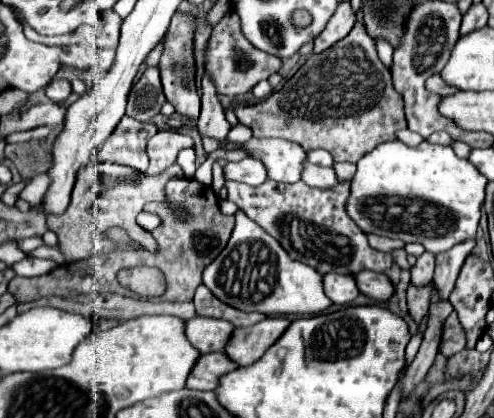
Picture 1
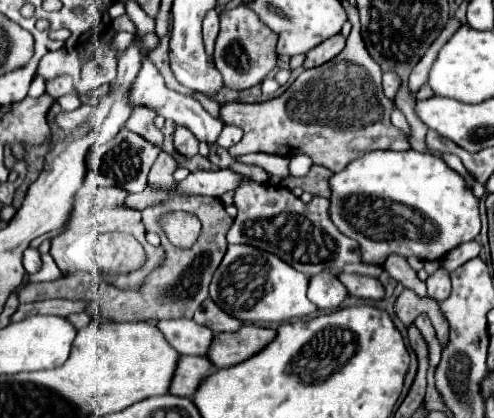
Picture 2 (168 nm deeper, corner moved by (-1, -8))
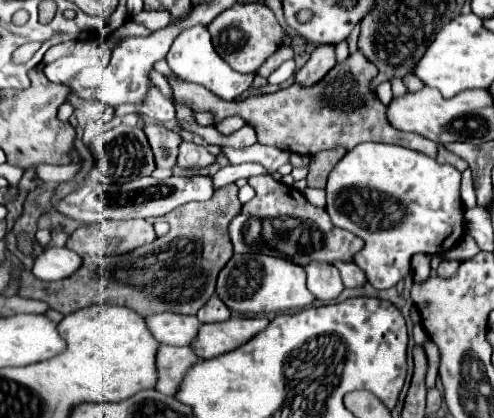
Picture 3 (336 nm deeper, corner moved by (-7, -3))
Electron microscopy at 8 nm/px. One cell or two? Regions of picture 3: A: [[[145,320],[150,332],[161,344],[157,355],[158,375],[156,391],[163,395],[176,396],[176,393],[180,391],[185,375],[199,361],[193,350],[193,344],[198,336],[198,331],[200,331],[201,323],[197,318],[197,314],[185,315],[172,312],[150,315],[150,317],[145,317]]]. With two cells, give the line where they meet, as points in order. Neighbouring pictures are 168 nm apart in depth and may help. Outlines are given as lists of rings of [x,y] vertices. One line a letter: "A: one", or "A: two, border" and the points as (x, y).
A: two, border (161, 345), (177, 345), (192, 346)

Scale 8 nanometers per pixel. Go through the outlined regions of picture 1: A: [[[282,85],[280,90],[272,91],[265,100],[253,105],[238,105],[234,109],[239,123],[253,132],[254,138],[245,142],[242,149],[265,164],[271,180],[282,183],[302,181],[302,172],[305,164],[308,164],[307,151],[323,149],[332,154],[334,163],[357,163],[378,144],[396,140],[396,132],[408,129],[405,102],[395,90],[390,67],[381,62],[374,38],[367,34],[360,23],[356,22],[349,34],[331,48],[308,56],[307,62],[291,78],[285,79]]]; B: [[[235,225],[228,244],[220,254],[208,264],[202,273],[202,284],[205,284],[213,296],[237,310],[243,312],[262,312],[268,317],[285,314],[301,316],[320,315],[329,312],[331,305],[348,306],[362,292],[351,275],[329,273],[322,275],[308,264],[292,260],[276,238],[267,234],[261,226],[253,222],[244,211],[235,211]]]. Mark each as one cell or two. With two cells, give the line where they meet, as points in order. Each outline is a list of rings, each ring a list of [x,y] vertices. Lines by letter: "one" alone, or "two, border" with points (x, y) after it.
A: two, border (254, 137), (282, 138), (296, 141), (306, 151)
B: two, border (323, 275), (323, 291), (334, 303)

